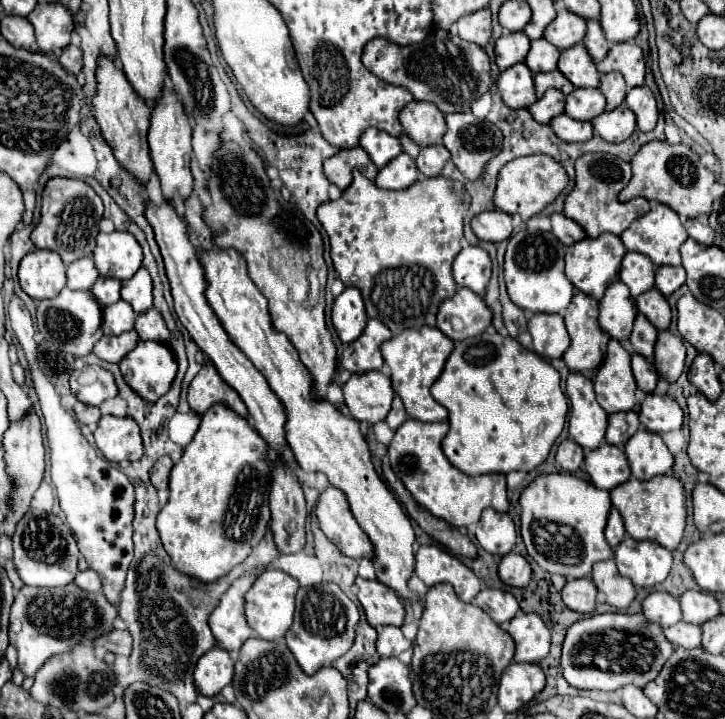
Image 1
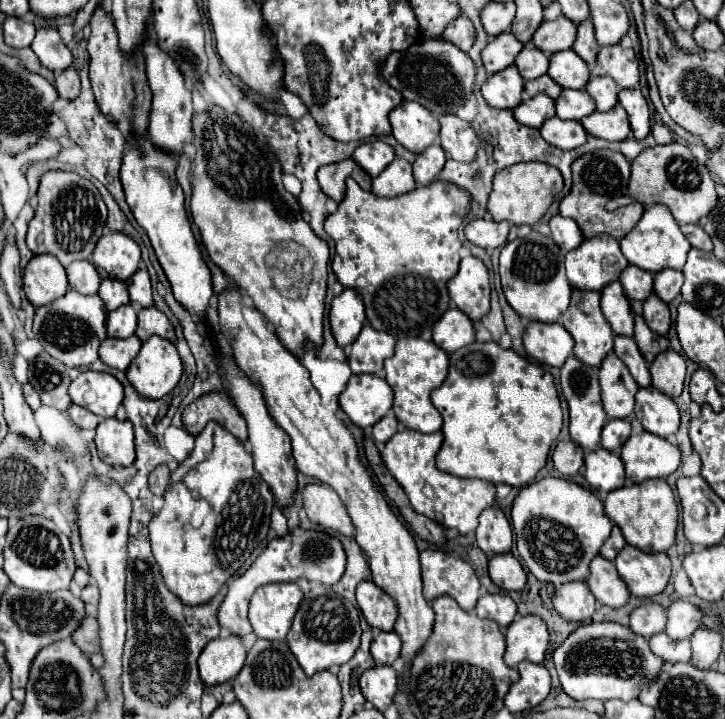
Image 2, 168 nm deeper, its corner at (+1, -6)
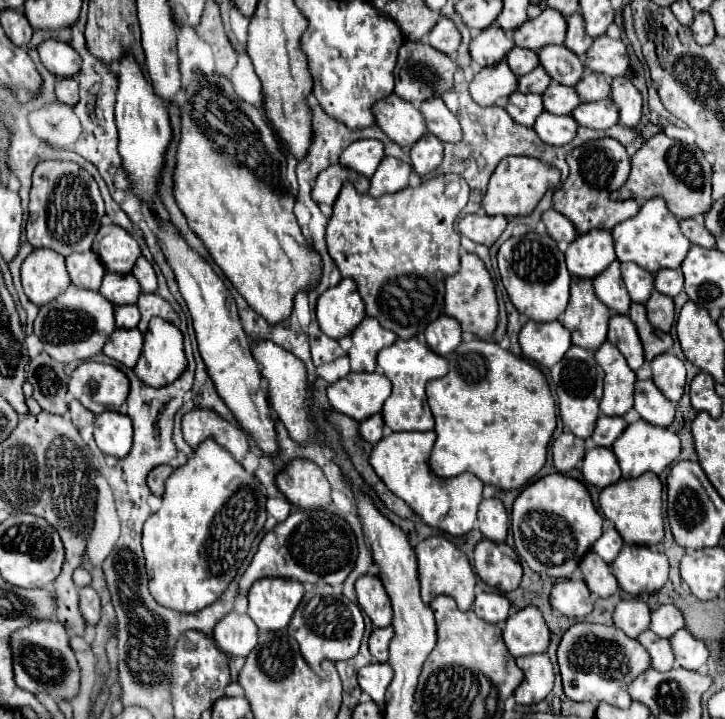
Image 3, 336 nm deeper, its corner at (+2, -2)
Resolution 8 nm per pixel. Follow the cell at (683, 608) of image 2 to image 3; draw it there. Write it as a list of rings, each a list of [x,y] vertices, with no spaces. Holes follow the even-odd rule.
[[[663,604],[657,610],[651,612],[651,624],[649,628],[659,636],[659,638],[669,638],[673,632],[677,632],[683,626],[683,616],[673,604]]]

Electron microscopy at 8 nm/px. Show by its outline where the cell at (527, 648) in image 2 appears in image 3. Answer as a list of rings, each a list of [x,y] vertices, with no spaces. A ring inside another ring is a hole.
[[[525,606],[505,620],[503,640],[515,658],[541,654],[549,648],[549,628],[535,606]]]

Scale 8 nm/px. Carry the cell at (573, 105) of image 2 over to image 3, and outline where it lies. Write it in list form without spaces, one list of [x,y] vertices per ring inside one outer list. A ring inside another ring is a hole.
[[[553,82],[543,94],[543,106],[551,114],[571,114],[579,104],[581,98],[577,96],[577,92],[573,92],[571,86],[563,86],[557,82]]]

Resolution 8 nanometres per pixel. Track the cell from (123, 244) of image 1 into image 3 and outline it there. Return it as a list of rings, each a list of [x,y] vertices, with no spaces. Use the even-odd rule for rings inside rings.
[[[115,224],[99,228],[93,242],[93,252],[99,254],[107,272],[117,272],[117,274],[129,274],[135,260],[141,256],[135,238],[127,234],[127,230]]]

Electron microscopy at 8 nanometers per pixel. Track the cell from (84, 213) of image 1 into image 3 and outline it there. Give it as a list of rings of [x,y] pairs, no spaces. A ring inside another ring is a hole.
[[[45,160],[35,166],[27,220],[27,240],[33,248],[51,248],[63,256],[87,252],[91,250],[103,214],[105,208],[99,186],[95,178],[79,164]]]

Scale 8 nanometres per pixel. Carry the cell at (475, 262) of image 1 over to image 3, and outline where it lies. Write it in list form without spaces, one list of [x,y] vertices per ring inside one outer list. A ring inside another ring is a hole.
[[[461,254],[461,268],[457,274],[447,276],[445,280],[445,304],[443,304],[443,312],[451,318],[455,318],[463,332],[471,332],[477,338],[485,340],[489,338],[495,328],[497,328],[497,296],[495,296],[495,288],[491,282],[491,276],[485,268],[485,264],[479,260],[479,256],[475,254]]]

